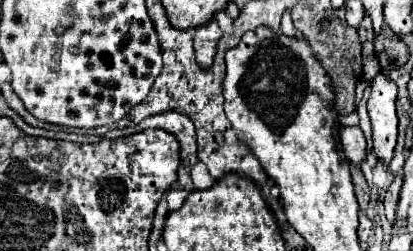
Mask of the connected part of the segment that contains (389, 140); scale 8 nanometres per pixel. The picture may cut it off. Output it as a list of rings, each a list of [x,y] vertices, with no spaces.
[[[385,74],[371,80],[371,96],[367,102],[373,124],[373,154],[387,166],[397,144],[397,114],[395,114],[397,84]]]

